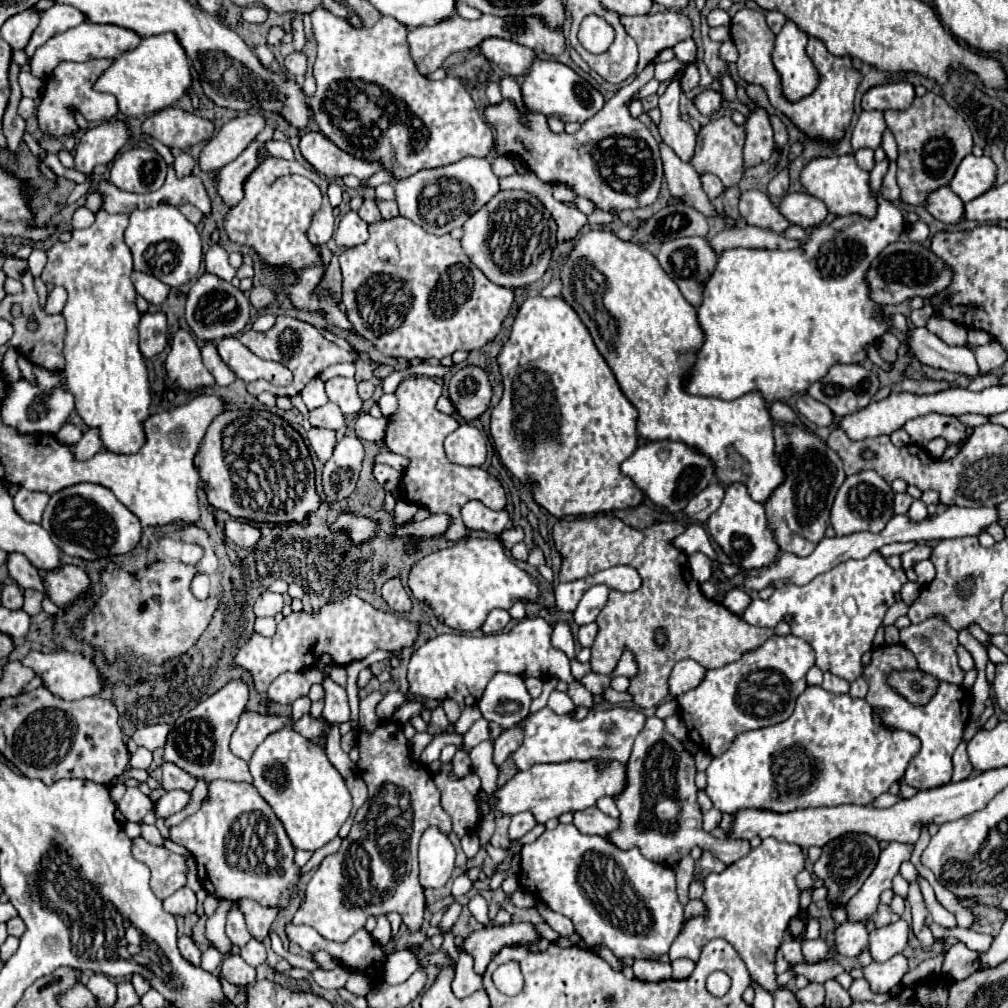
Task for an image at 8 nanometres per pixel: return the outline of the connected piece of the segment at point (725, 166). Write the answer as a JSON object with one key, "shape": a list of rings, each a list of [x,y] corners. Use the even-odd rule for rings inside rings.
{"shape":[[[731,116],[715,118],[707,126],[701,128],[697,134],[697,148],[695,156],[691,160],[693,168],[703,174],[703,172],[713,172],[715,176],[721,178],[723,186],[737,186],[741,176],[743,176],[743,144],[745,144],[745,126],[739,126],[731,120]]]}

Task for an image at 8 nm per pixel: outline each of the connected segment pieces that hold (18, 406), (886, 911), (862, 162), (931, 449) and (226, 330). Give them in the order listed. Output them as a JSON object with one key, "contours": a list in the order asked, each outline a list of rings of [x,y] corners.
{"contours":[[[[33,364],[33,374],[35,382],[21,378],[9,384],[7,396],[1,402],[1,418],[7,426],[13,426],[23,434],[33,434],[33,432],[55,434],[75,410],[75,400],[63,388],[63,372],[51,372],[47,368],[39,368],[37,364]]],[[[879,906],[879,910],[871,916],[871,920],[873,920],[873,922],[875,922],[875,926],[879,928],[879,926],[887,926],[887,924],[891,924],[891,922],[899,920],[899,916],[897,916],[897,914],[893,914],[889,906]]],[[[869,148],[857,150],[857,152],[855,152],[855,158],[857,158],[859,168],[863,168],[865,172],[871,172],[871,168],[875,166],[875,160],[873,160],[873,150],[869,150]]],[[[935,438],[935,440],[931,440],[927,446],[927,452],[933,456],[933,458],[941,458],[943,456],[943,452],[945,452],[945,448],[947,448],[947,442],[943,440],[943,438]]],[[[205,272],[189,290],[187,306],[185,306],[185,320],[191,328],[191,334],[199,342],[215,342],[215,340],[245,332],[251,320],[249,308],[251,308],[251,302],[245,296],[245,292],[235,288],[231,282],[225,282],[217,278],[215,274]]]]}

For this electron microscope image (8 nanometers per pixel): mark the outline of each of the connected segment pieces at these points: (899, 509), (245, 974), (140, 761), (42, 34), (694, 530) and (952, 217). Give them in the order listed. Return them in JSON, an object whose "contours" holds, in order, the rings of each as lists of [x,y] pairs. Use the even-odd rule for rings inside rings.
{"contours":[[[[905,492],[895,494],[895,514],[905,514],[909,510],[911,502],[913,502],[913,498],[909,494],[905,494]]],[[[229,954],[221,964],[221,974],[225,980],[237,986],[247,986],[255,982],[255,968],[249,966],[241,956]]],[[[139,748],[135,754],[131,754],[131,760],[129,760],[131,768],[143,768],[143,770],[147,770],[149,764],[151,764],[151,752],[147,748]]],[[[55,4],[49,10],[41,12],[41,22],[35,28],[35,32],[33,32],[33,36],[31,36],[31,40],[29,40],[27,48],[25,48],[27,58],[31,60],[35,50],[39,46],[43,46],[51,36],[61,34],[61,32],[65,32],[69,28],[75,28],[83,20],[85,20],[85,16],[77,8],[67,6],[67,4]]],[[[699,524],[689,526],[679,538],[675,538],[673,544],[675,544],[679,550],[687,552],[687,554],[691,554],[691,550],[699,550],[699,552],[707,554],[711,560],[717,562],[717,554],[715,554],[715,550],[713,550],[713,546],[711,546],[711,542],[709,542],[709,538],[707,538],[707,532],[705,532]]],[[[949,186],[931,192],[931,196],[927,196],[925,208],[933,218],[945,224],[957,224],[963,220],[963,202],[951,192]]]]}

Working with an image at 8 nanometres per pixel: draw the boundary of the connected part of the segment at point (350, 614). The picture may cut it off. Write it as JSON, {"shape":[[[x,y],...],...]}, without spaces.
{"shape":[[[347,596],[339,602],[325,604],[317,614],[291,614],[277,624],[277,634],[273,638],[265,638],[261,634],[253,634],[247,644],[237,652],[235,666],[243,666],[251,670],[255,678],[257,692],[265,692],[267,686],[283,672],[299,672],[317,662],[317,658],[325,652],[331,654],[335,664],[349,664],[353,660],[361,660],[373,650],[395,652],[405,646],[413,646],[417,638],[417,624],[411,624],[395,614],[387,614],[375,610],[371,604],[357,596]]]}

